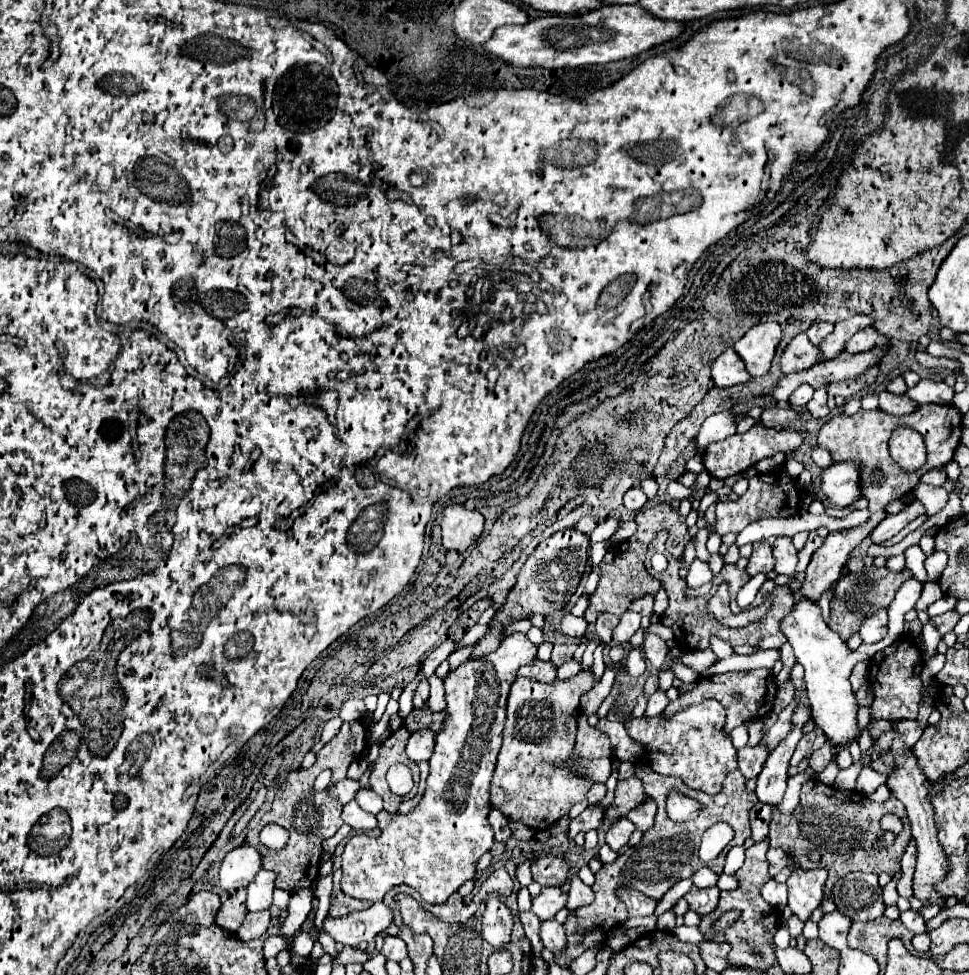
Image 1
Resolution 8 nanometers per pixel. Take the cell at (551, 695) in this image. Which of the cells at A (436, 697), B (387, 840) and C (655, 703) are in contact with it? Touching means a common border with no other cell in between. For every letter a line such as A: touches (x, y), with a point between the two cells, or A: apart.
A: apart
B: touches (501, 742)
C: apart

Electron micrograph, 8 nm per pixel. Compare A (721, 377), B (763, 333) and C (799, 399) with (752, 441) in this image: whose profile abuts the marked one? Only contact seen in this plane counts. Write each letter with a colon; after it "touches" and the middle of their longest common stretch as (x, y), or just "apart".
A: apart
B: apart
C: apart

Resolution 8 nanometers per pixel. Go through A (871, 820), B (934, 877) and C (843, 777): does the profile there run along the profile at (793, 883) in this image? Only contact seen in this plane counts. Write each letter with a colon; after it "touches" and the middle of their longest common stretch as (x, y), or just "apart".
A: touches (826, 879)
B: apart
C: apart

